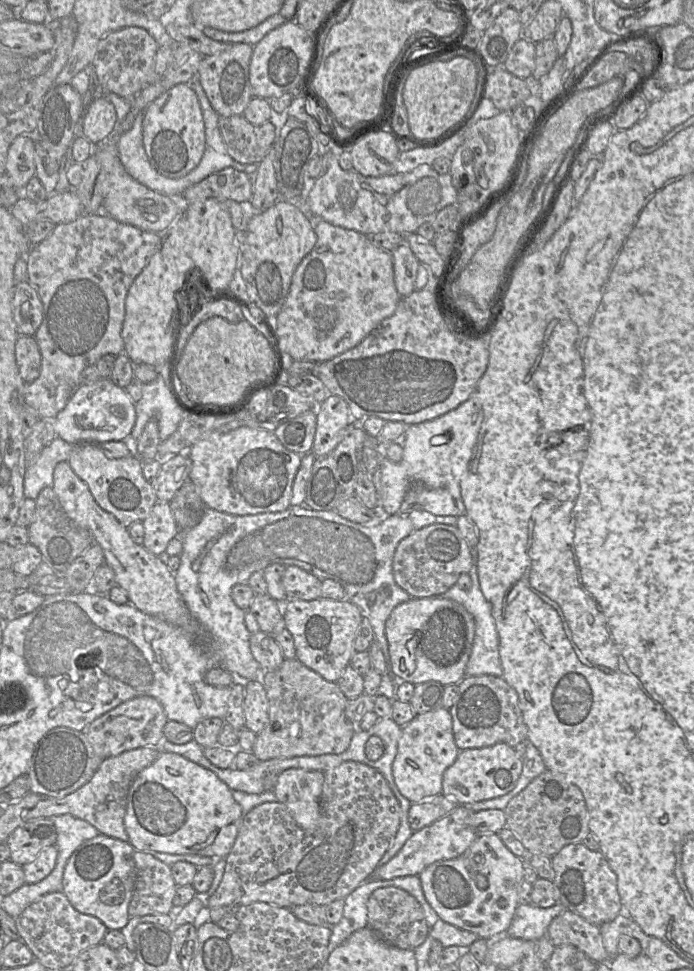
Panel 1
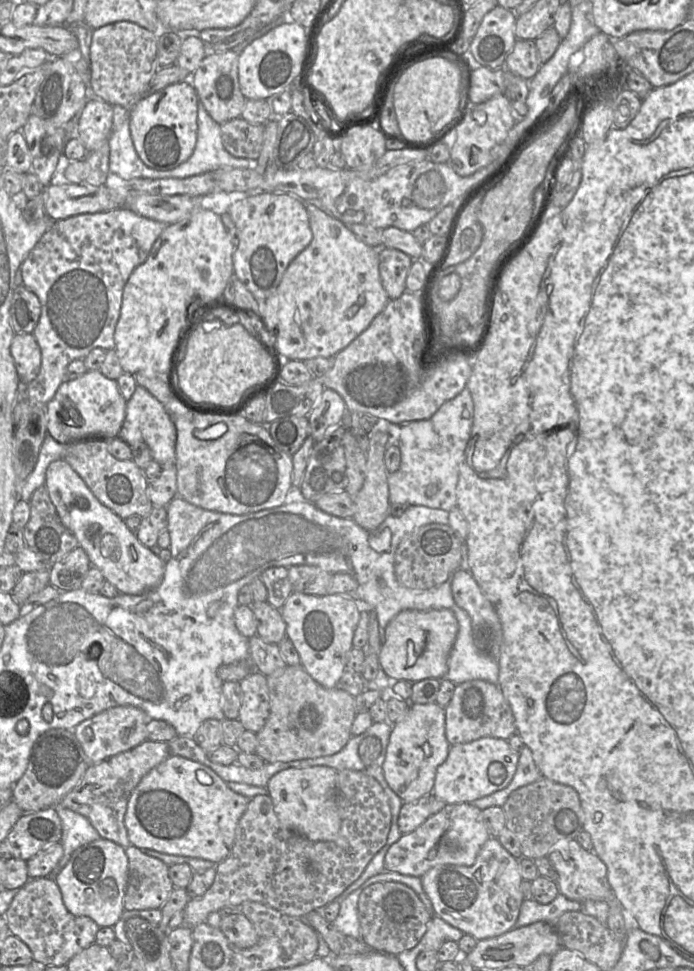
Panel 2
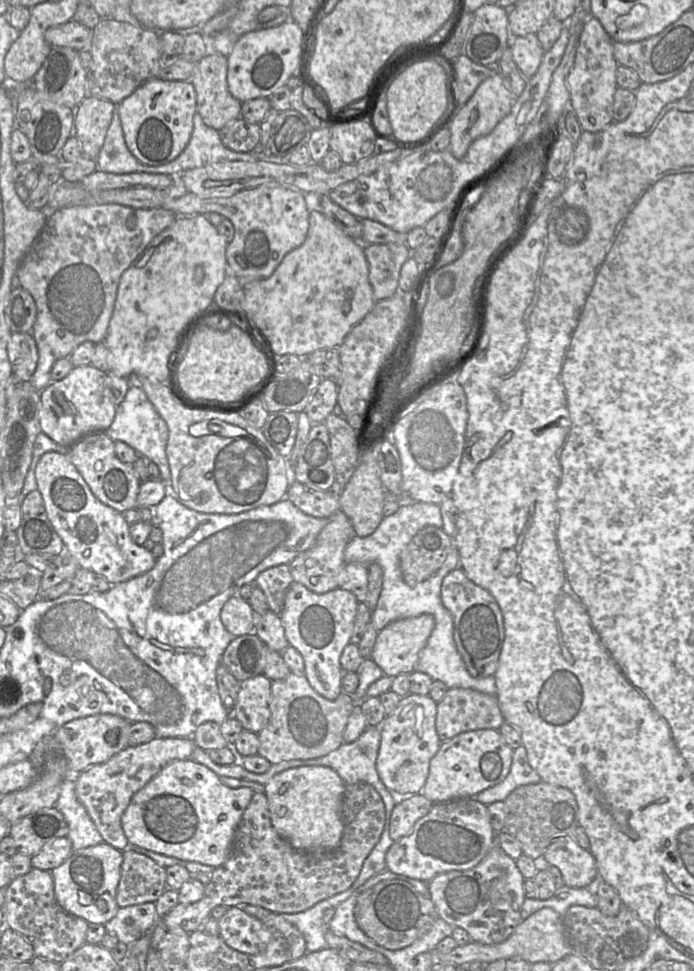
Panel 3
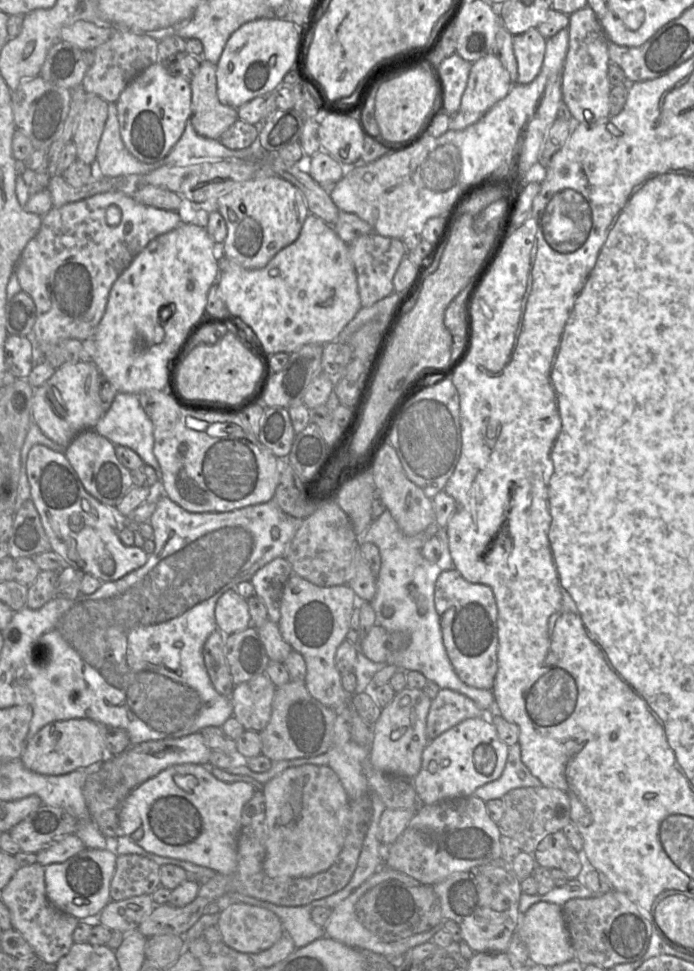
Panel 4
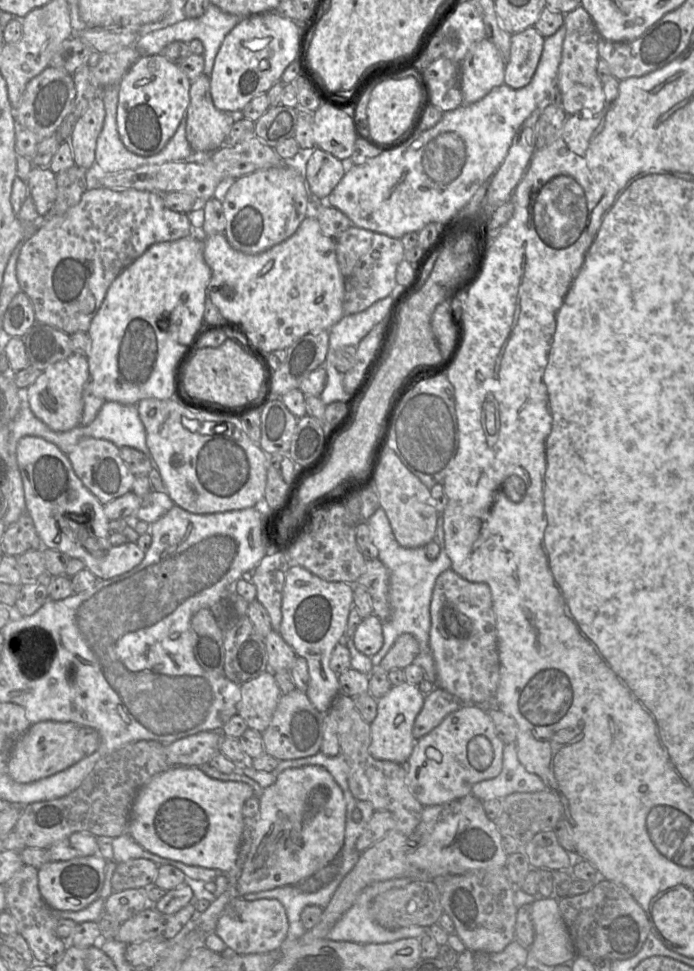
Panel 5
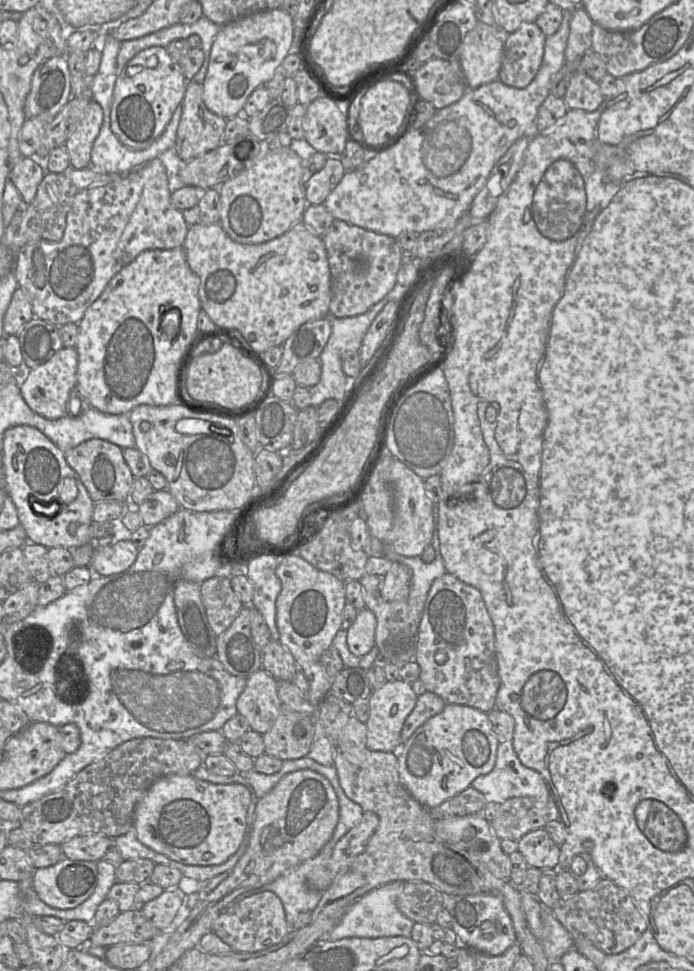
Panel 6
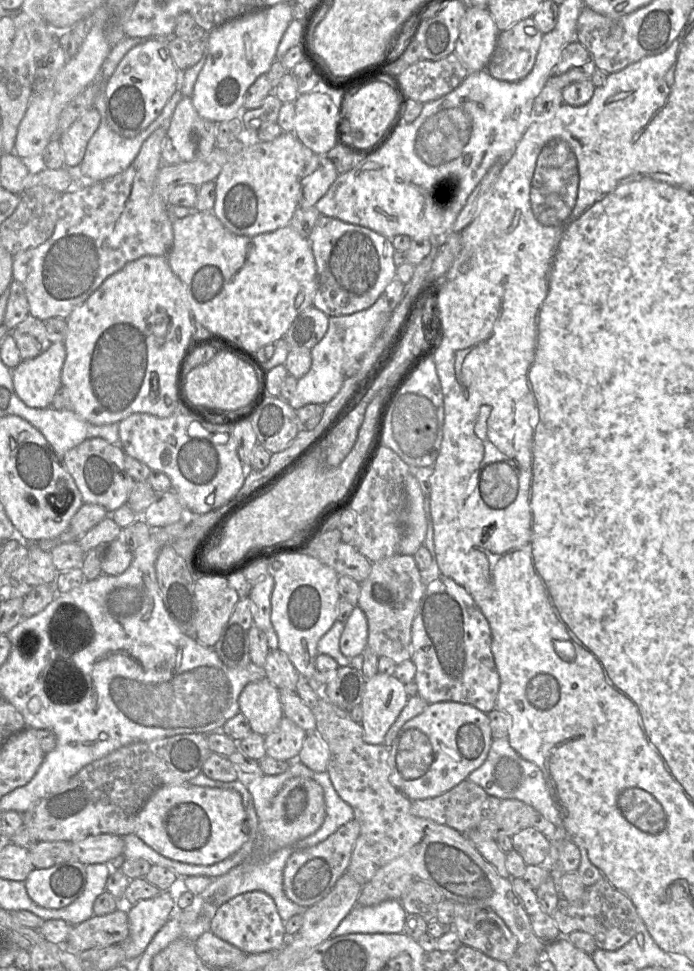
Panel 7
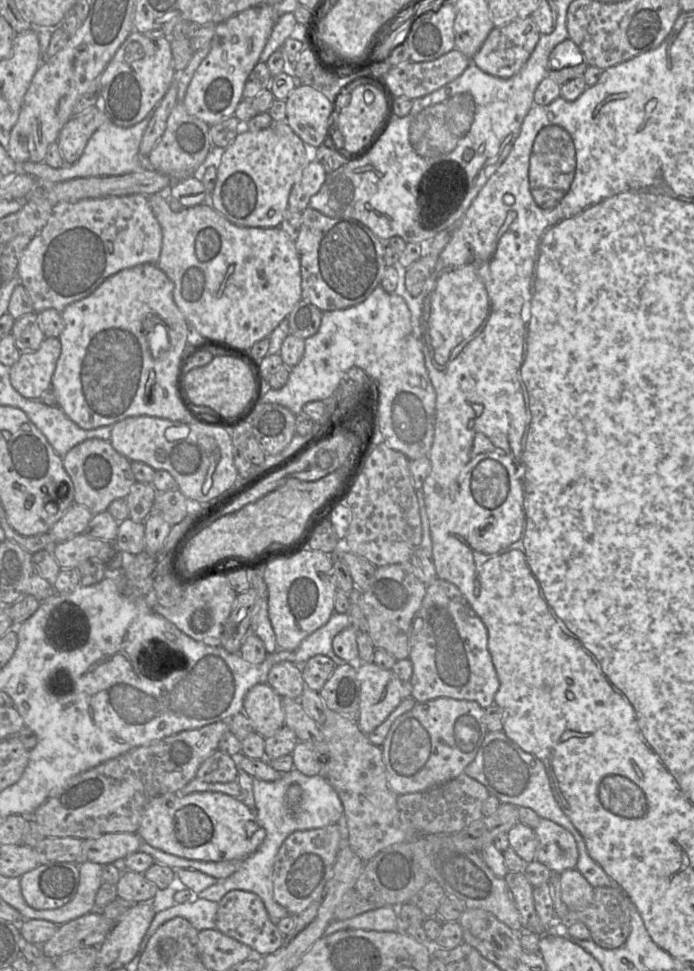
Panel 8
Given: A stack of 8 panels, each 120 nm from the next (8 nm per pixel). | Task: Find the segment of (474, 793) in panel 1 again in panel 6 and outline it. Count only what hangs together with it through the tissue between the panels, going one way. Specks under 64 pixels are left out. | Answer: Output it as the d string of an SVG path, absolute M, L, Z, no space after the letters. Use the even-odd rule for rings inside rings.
M447 703L442 712L417 728L398 749L400 782L421 805L432 809L471 786L476 777L490 773L499 743L486 712Z

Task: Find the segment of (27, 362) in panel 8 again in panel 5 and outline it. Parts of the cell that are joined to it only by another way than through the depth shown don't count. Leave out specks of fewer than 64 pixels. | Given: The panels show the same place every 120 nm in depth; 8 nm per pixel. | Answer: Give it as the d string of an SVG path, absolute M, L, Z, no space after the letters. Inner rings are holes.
M73 353L48 366L26 389L31 411L50 429L57 432L68 431L80 425L83 415L83 391L88 380L89 364L86 356Z

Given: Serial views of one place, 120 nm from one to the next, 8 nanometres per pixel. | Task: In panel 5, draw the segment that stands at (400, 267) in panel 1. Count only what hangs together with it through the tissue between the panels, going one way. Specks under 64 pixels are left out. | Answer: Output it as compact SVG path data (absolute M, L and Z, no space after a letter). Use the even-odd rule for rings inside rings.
M352 226L334 240L345 284L344 315L362 312L398 289L396 271L405 251L400 239Z

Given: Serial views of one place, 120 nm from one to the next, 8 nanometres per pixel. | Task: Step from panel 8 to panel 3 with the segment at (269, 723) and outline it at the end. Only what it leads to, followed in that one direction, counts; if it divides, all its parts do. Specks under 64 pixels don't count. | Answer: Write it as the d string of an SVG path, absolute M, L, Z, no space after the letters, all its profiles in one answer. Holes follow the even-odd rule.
M263 674L240 682L232 716L241 723L243 730L258 734L268 724L271 683Z

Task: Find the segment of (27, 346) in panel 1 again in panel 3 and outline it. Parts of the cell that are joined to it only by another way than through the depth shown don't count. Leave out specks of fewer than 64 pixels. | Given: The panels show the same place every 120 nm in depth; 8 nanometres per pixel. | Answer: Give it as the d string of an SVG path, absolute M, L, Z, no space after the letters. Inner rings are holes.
M12 333L7 352L13 373L22 381L29 381L38 363L38 349L31 333Z

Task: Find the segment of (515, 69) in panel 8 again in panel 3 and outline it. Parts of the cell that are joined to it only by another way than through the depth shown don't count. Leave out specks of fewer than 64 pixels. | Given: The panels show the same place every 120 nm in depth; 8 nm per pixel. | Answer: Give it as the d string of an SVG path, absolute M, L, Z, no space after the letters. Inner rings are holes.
M537 33L523 37L512 37L511 50L513 59L522 75L526 79L531 78L540 67L545 53Z

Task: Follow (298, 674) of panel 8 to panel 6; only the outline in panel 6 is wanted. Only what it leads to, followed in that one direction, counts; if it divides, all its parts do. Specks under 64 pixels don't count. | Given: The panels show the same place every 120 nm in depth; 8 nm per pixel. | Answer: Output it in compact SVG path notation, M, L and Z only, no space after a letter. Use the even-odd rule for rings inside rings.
M271 640L263 649L262 669L277 681L292 681L298 666L293 655L279 641Z

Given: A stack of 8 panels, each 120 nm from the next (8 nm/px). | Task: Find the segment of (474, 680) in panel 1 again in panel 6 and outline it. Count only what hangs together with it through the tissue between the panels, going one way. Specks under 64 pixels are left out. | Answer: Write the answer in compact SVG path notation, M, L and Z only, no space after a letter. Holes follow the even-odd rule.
M426 691L417 697L416 705L405 719L401 730L401 741L404 743L417 728L423 725L429 718L440 713L446 706L446 702L438 695Z

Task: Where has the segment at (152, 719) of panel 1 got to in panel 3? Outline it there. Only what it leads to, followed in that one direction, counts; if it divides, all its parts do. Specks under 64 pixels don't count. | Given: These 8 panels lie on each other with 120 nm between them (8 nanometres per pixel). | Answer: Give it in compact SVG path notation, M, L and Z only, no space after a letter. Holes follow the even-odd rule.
M98 714L71 720L54 731L68 763L70 776L108 761L118 752L129 746L131 723L116 715Z

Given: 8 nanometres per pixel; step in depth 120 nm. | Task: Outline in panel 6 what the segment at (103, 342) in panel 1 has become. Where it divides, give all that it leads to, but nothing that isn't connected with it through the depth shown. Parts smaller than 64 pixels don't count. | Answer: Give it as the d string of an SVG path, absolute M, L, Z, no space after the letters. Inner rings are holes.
M159 157L117 181L80 190L67 213L61 240L40 240L15 255L15 278L31 301L34 318L56 326L79 323L112 278L142 252L181 248L189 226L171 202L172 190Z

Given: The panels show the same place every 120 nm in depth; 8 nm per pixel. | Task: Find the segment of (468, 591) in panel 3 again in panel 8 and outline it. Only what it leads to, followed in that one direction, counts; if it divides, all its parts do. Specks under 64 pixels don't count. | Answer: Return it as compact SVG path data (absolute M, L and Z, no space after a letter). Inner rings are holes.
M436 578L427 586L412 622L410 652L412 698L426 702L438 697L476 701L483 709L494 704L500 682L482 619L452 583Z

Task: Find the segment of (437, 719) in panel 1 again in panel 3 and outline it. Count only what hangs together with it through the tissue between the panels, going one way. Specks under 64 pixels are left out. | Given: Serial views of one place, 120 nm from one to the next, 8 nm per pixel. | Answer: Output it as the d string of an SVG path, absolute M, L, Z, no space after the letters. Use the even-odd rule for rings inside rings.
M428 695L401 697L391 715L380 725L381 743L376 770L383 784L398 797L421 793L429 774L430 761L442 743L436 730L437 703Z

